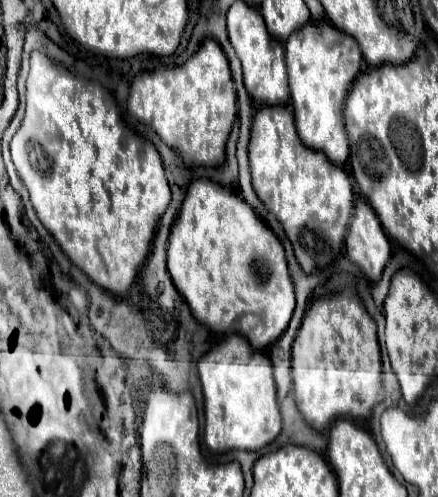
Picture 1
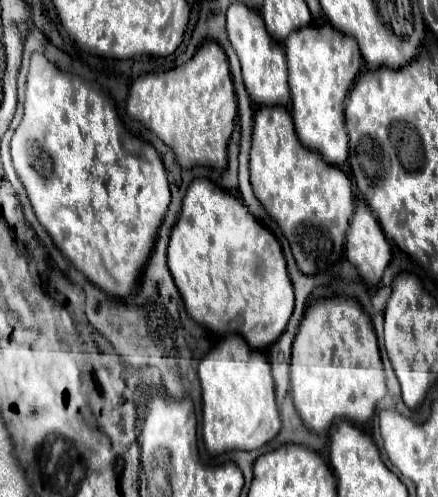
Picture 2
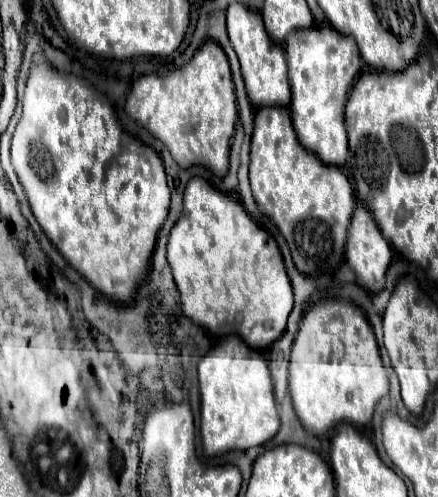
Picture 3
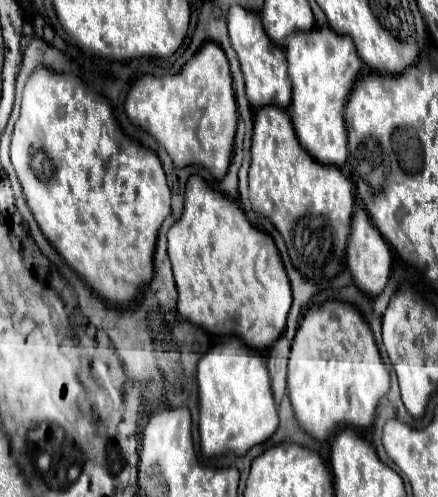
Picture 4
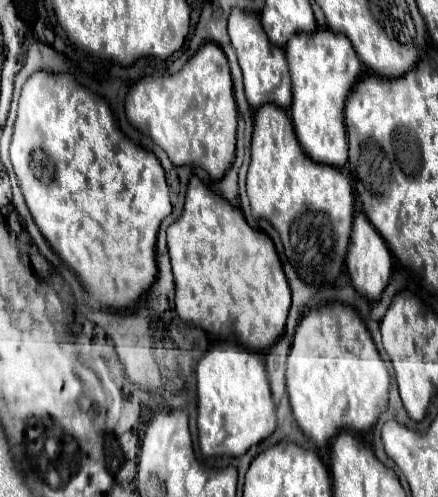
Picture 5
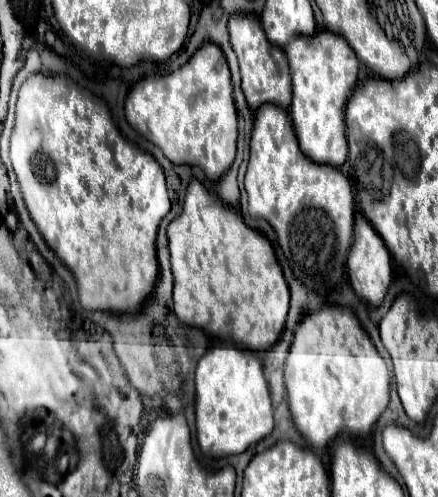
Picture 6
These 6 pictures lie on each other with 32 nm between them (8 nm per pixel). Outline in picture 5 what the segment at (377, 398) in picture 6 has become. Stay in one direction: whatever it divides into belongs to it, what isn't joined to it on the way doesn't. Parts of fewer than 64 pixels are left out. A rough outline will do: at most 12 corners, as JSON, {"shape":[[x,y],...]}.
{"shape":[[354,308],[308,312],[286,364],[318,448],[368,432],[390,374]]}

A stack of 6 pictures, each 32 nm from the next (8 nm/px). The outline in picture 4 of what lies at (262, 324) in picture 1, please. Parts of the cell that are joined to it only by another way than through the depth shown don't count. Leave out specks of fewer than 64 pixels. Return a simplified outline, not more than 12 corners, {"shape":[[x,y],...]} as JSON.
{"shape":[[190,176],[168,256],[184,320],[256,352],[292,292],[274,240]]}

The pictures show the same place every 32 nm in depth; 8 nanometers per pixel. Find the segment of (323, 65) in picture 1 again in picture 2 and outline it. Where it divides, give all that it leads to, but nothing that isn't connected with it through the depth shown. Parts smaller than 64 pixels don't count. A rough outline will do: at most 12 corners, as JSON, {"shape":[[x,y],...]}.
{"shape":[[330,24],[288,36],[304,148],[342,166],[344,102],[362,64]]}

